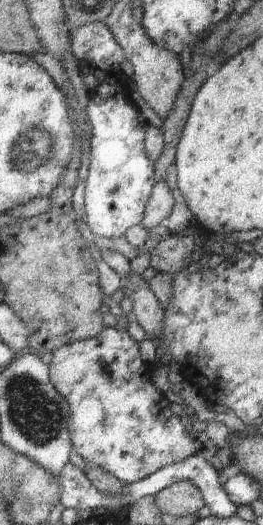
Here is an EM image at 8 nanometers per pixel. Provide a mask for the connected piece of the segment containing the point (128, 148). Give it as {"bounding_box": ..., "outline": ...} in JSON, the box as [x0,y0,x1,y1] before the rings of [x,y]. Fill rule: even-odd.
{"bounding_box":[70,22,155,238],"outline":[[[93,22],[70,30],[71,51],[79,60],[82,73],[87,78],[96,80],[97,87],[91,90],[86,111],[91,127],[90,165],[86,179],[85,205],[88,213],[90,232],[108,238],[125,236],[135,226],[141,226],[146,213],[146,207],[155,187],[155,163],[146,152],[146,129],[149,122],[131,98],[135,88],[133,83],[123,74],[123,61],[127,61],[126,50],[119,45],[115,34],[105,25],[105,22]]]}

